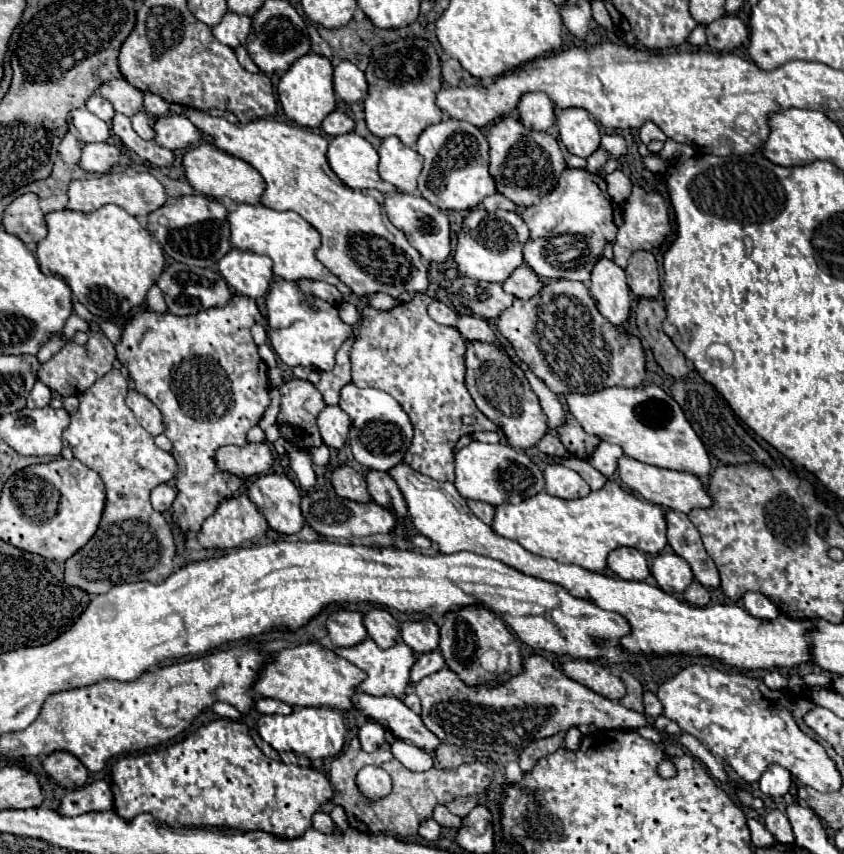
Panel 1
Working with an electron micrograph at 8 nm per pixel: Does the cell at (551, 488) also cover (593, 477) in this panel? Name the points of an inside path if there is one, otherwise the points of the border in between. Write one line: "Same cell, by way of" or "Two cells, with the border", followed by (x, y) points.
Two cells, with the border (553, 461), (566, 465), (568, 468), (578, 472), (590, 485), (591, 491)

